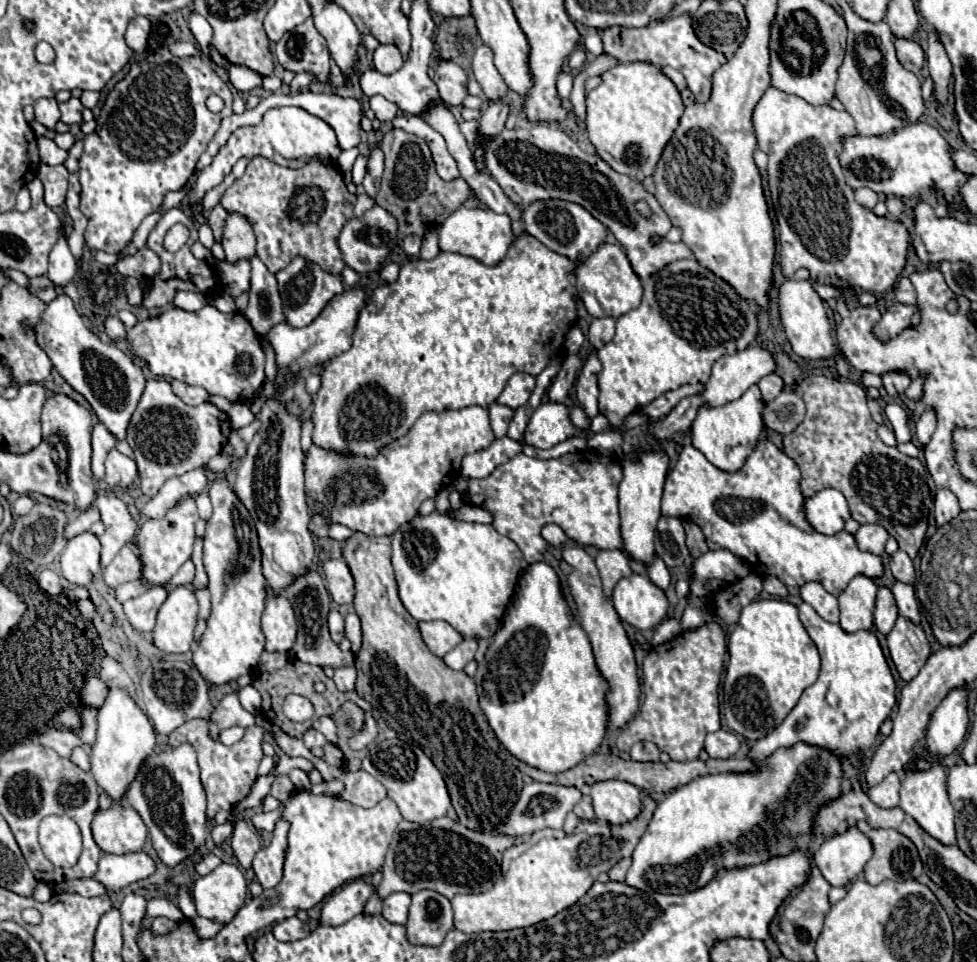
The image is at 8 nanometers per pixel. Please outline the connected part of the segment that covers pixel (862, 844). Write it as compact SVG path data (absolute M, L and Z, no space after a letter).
M850 828L844 834L836 834L836 836L824 840L824 844L814 854L814 862L816 862L818 870L832 886L848 886L862 872L864 864L870 858L872 858L872 842L858 828Z

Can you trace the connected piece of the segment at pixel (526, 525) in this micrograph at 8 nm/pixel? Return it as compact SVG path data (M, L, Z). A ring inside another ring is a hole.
M574 452L560 456L556 460L540 460L530 458L526 454L518 454L506 464L498 466L488 478L466 478L468 488L462 492L462 496L468 500L468 504L488 510L494 520L494 528L508 536L518 544L522 550L526 562L542 562L544 553L549 544L540 536L540 530L544 524L558 524L570 540L574 540L580 546L594 546L600 550L616 550L622 548L622 536L620 536L620 516L618 516L618 484L622 478L620 460L596 454L596 452Z

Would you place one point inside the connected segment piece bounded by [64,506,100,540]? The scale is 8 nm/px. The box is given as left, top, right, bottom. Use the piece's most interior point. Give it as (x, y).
(84, 521)

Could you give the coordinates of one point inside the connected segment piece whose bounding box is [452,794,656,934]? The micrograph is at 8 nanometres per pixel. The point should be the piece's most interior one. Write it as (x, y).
(537, 881)

